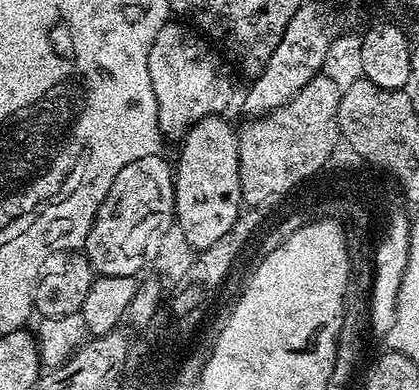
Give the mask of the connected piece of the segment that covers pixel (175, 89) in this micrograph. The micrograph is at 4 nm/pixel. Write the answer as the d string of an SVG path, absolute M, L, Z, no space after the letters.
M169 22L157 33L148 56L149 75L157 102L157 120L163 135L183 137L200 120L224 111L232 98L232 82L221 53L197 31Z

